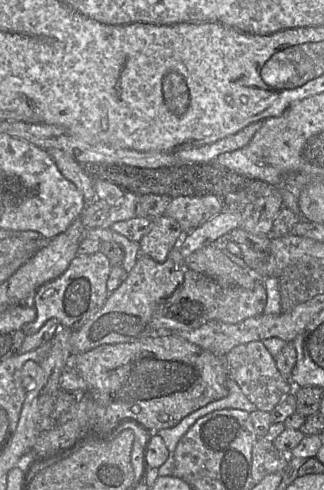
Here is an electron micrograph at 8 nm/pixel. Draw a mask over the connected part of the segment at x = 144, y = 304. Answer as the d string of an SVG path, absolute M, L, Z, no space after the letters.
M179 246L169 252L163 263L140 254L126 280L108 295L103 307L79 329L73 330L70 337L73 354L84 353L104 344L132 343L155 335L153 313L160 303L179 293L186 270L185 258Z

